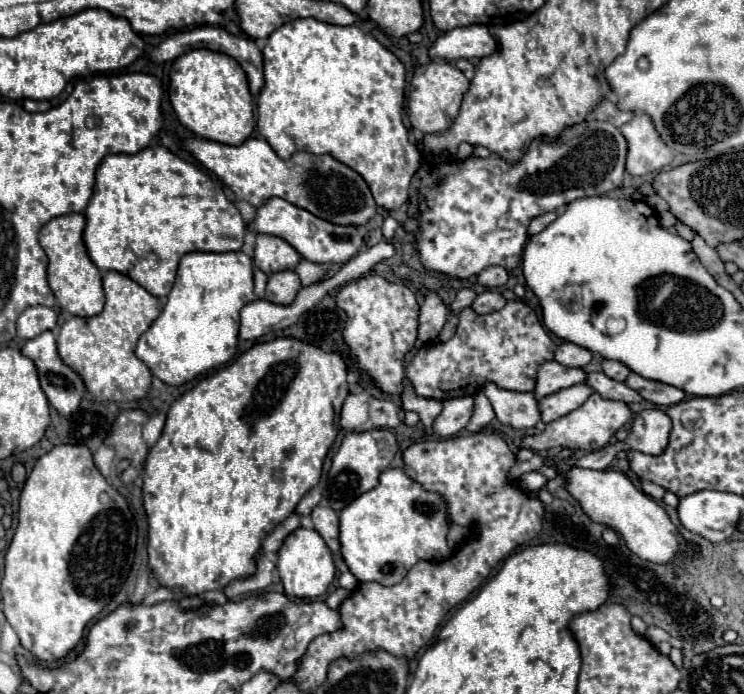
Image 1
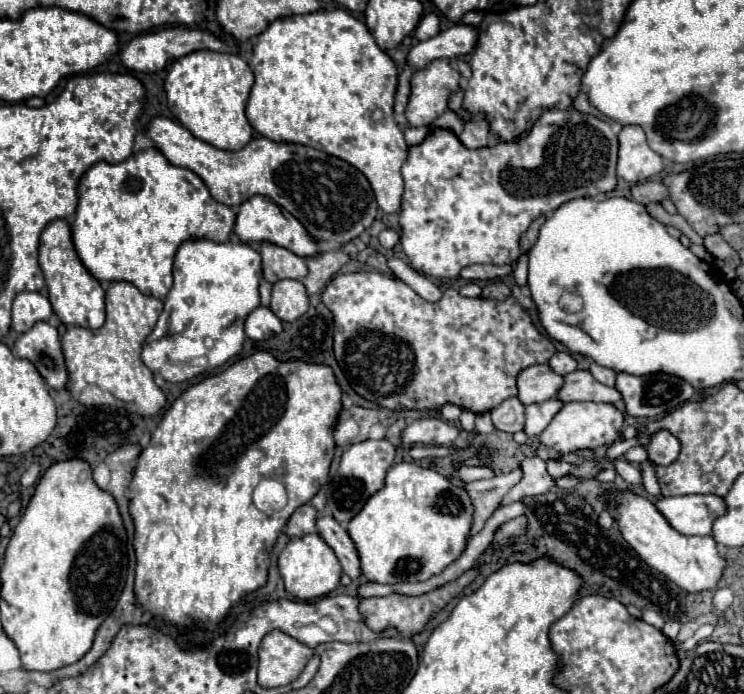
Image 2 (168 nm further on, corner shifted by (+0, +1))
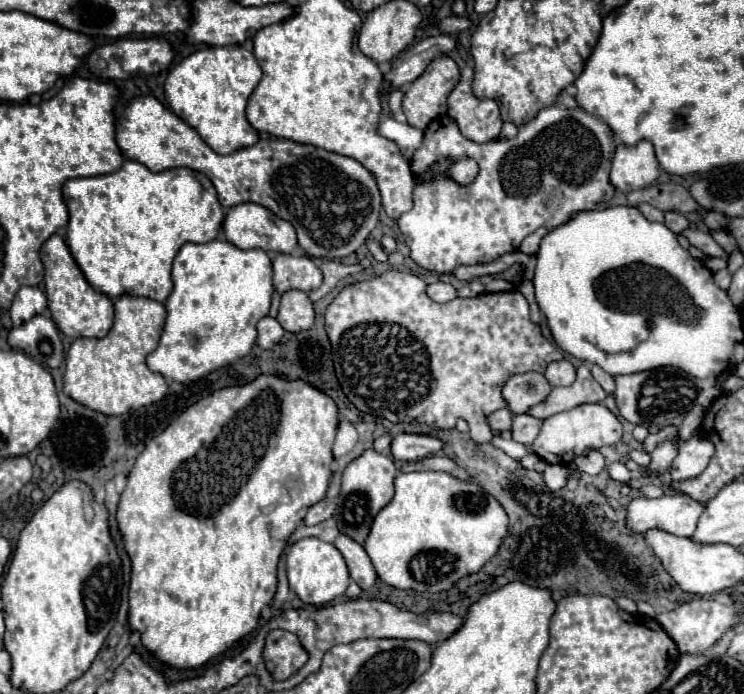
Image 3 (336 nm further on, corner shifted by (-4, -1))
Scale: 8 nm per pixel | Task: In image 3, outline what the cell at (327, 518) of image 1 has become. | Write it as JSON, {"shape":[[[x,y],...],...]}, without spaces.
{"shape":[[[339,534],[339,538],[335,540],[335,546],[343,554],[343,558],[349,566],[351,578],[359,584],[361,590],[369,590],[377,580],[377,572],[373,568],[371,558],[365,552],[365,548],[361,544],[357,544],[355,540],[351,540],[349,536],[343,536],[343,534]]]}

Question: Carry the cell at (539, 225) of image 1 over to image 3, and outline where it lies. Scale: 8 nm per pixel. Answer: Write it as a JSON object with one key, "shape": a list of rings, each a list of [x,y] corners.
{"shape":[[[539,228],[539,230],[535,230],[535,232],[531,232],[523,242],[521,242],[521,246],[519,246],[519,250],[523,252],[523,254],[529,254],[529,256],[535,256],[537,254],[537,250],[539,250],[539,242],[541,242],[541,238],[547,234],[547,230],[545,228]]]}

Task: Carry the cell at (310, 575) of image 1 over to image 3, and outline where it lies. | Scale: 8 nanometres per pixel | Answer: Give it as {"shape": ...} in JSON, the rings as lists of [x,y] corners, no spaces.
{"shape":[[[303,538],[287,550],[287,578],[289,588],[305,604],[327,606],[329,602],[341,598],[349,586],[349,572],[341,552],[319,538]]]}

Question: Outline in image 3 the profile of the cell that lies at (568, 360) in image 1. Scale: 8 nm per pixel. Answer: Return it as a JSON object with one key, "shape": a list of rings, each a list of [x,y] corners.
{"shape":[[[567,360],[551,362],[545,370],[545,378],[551,386],[571,386],[575,382],[575,368]]]}

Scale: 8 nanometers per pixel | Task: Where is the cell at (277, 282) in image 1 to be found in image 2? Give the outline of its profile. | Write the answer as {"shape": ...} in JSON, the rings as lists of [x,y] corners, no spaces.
{"shape":[[[279,280],[273,284],[271,310],[285,322],[293,322],[309,308],[309,298],[301,280]]]}

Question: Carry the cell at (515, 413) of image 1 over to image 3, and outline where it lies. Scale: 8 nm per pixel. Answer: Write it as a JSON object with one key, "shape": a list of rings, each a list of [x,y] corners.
{"shape":[[[501,408],[501,410],[495,410],[493,414],[487,416],[487,424],[493,432],[501,432],[501,430],[509,430],[511,428],[511,420],[513,420],[513,414],[507,412],[507,408]]]}

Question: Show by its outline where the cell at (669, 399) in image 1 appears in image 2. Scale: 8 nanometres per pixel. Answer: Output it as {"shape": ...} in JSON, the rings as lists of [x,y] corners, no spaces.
{"shape":[[[621,372],[617,374],[615,388],[623,394],[627,412],[645,418],[667,414],[695,396],[691,384],[661,372],[649,376],[631,376]]]}

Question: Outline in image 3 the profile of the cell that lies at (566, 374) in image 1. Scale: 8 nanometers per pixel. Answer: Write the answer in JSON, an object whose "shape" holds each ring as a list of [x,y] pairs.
{"shape":[[[527,372],[519,376],[511,376],[501,394],[507,402],[507,408],[513,414],[525,414],[527,408],[543,402],[551,392],[551,384],[547,384],[545,376],[539,372]]]}

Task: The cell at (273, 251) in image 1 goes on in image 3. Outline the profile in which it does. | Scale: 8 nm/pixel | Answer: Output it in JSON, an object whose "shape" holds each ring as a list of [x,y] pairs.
{"shape":[[[281,254],[273,260],[273,284],[279,294],[287,290],[311,292],[323,282],[319,266],[309,256],[289,256]]]}

